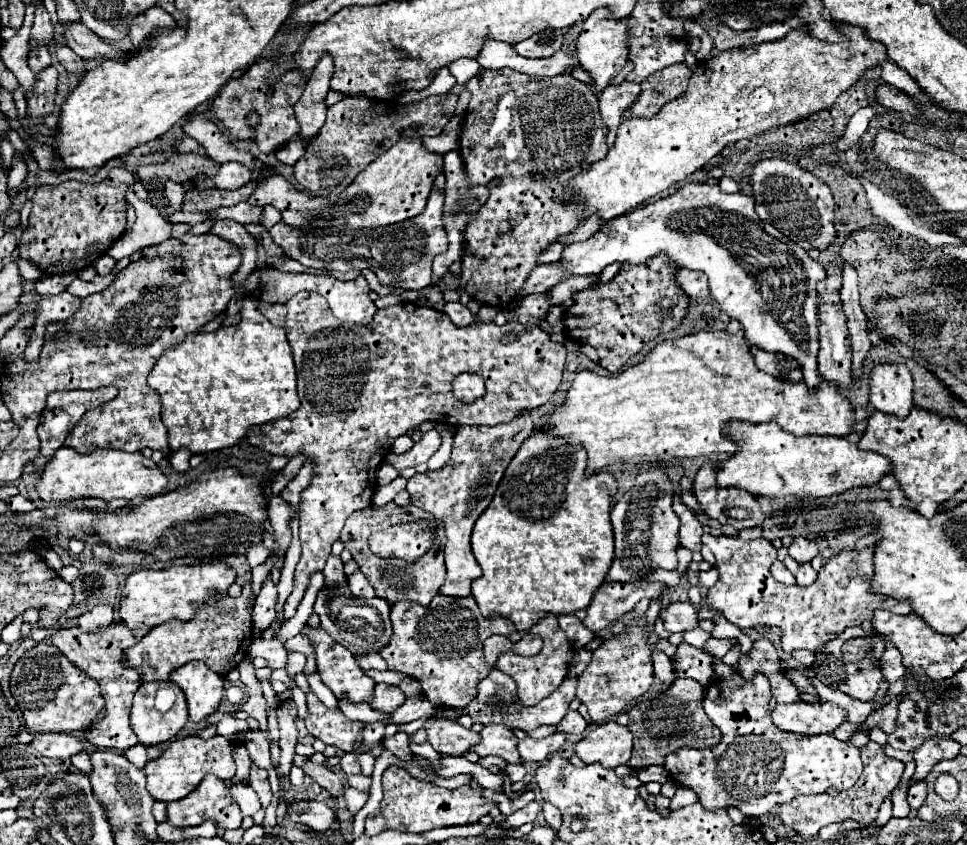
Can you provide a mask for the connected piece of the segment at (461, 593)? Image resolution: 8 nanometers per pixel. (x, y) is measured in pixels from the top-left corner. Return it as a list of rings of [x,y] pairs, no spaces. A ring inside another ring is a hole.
[[[530,411],[520,413],[516,419],[510,423],[502,423],[496,427],[484,427],[484,425],[466,425],[458,427],[454,435],[454,445],[452,445],[452,457],[450,461],[444,463],[444,467],[436,471],[426,471],[426,473],[416,473],[412,479],[408,479],[408,493],[410,501],[432,513],[436,519],[444,523],[446,529],[446,581],[440,587],[442,595],[450,597],[468,597],[472,595],[470,585],[482,575],[482,569],[472,553],[470,547],[470,533],[476,523],[476,519],[486,511],[490,505],[494,491],[520,449],[522,441],[534,433],[534,419]]]

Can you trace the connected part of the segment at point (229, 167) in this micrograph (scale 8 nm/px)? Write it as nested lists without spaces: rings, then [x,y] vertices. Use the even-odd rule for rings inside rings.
[[[224,163],[214,175],[214,187],[232,191],[232,189],[240,189],[250,179],[252,179],[252,171],[242,163]]]

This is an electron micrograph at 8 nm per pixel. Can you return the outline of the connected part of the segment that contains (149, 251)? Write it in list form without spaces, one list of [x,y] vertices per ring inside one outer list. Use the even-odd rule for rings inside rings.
[[[170,238],[159,245],[147,247],[142,250],[142,257],[157,257],[169,253],[178,253],[182,250],[182,244],[178,239]]]

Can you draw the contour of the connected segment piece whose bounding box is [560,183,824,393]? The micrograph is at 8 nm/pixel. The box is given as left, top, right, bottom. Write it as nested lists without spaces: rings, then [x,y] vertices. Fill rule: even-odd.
[[[690,183],[676,195],[660,199],[644,209],[634,209],[630,215],[612,219],[600,225],[600,229],[582,243],[566,245],[560,263],[570,275],[600,275],[610,263],[644,263],[654,253],[664,251],[680,267],[696,269],[708,275],[710,295],[718,301],[720,309],[742,323],[746,339],[764,351],[786,353],[794,357],[804,369],[804,381],[812,391],[820,385],[818,373],[818,313],[816,313],[816,285],[824,281],[824,267],[814,261],[798,243],[790,241],[770,223],[760,221],[754,211],[754,199],[744,193],[726,195],[718,185]]]

